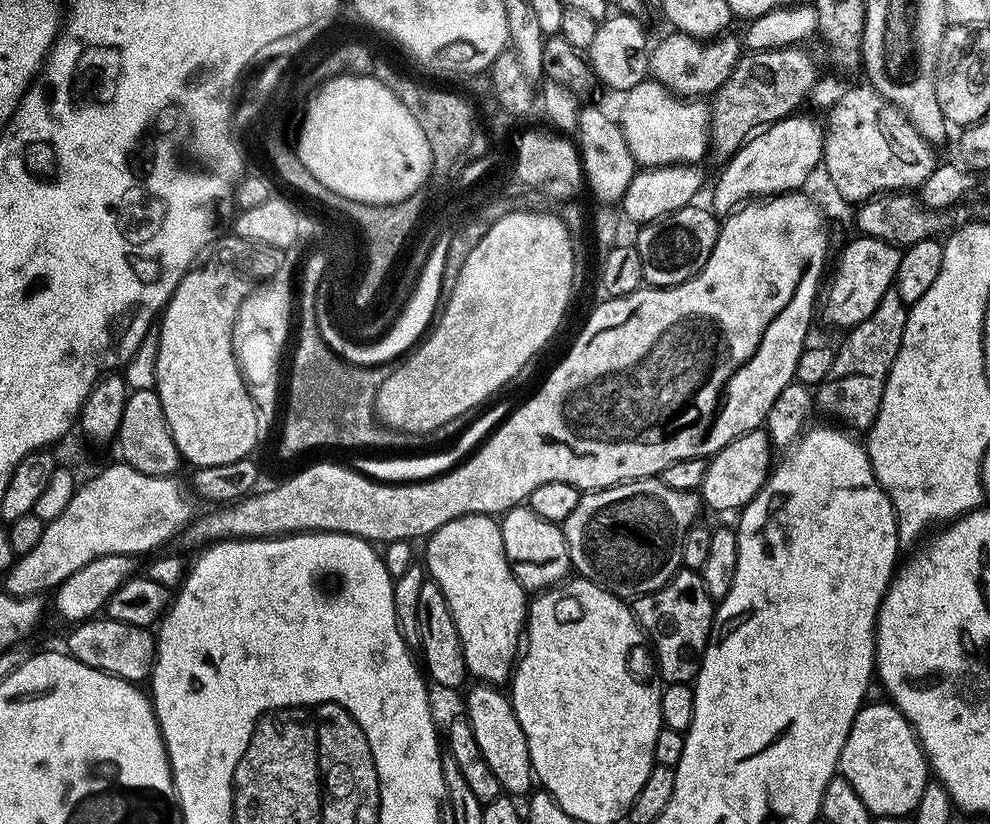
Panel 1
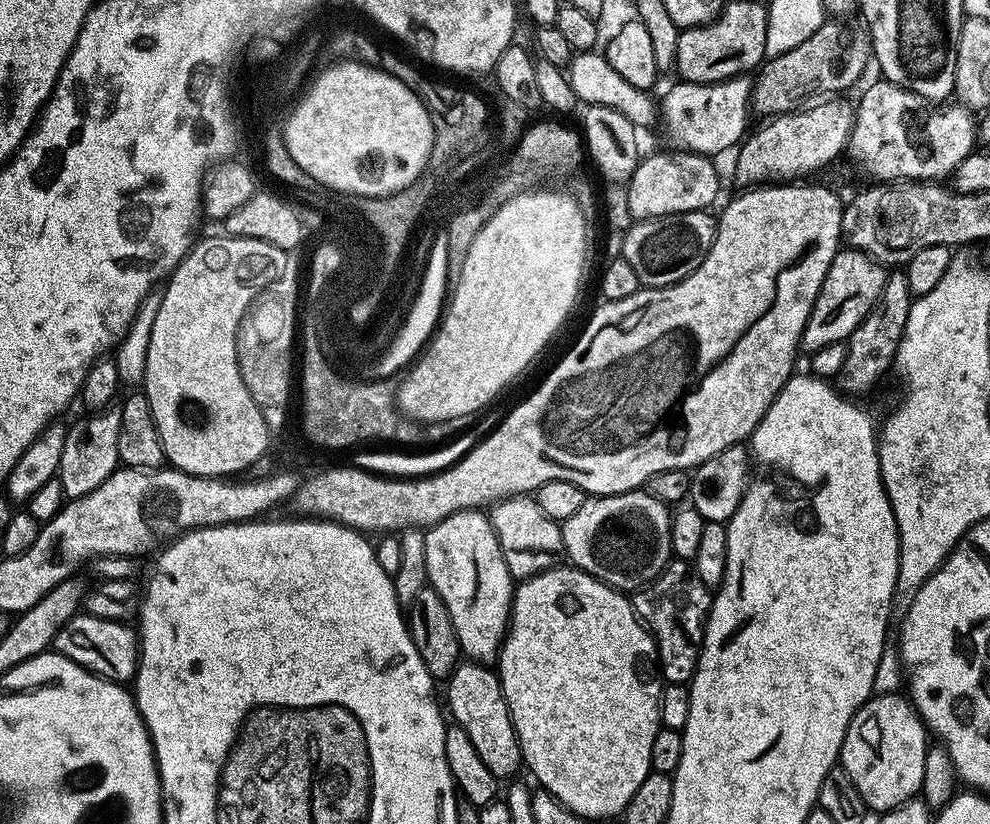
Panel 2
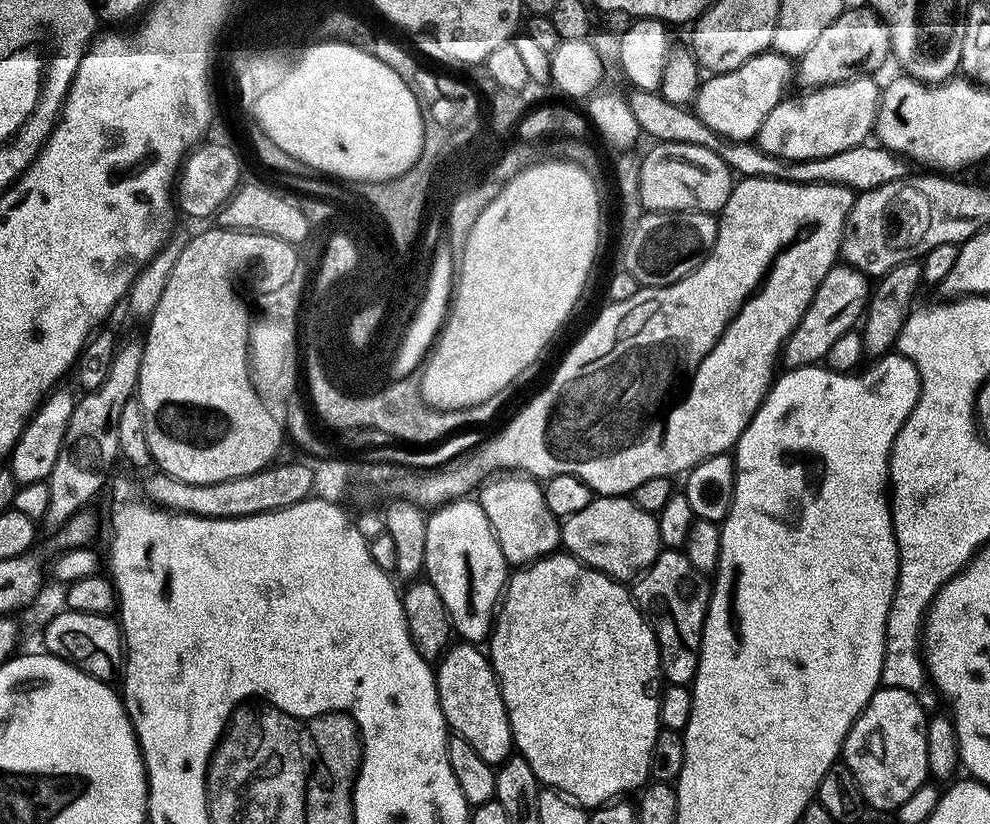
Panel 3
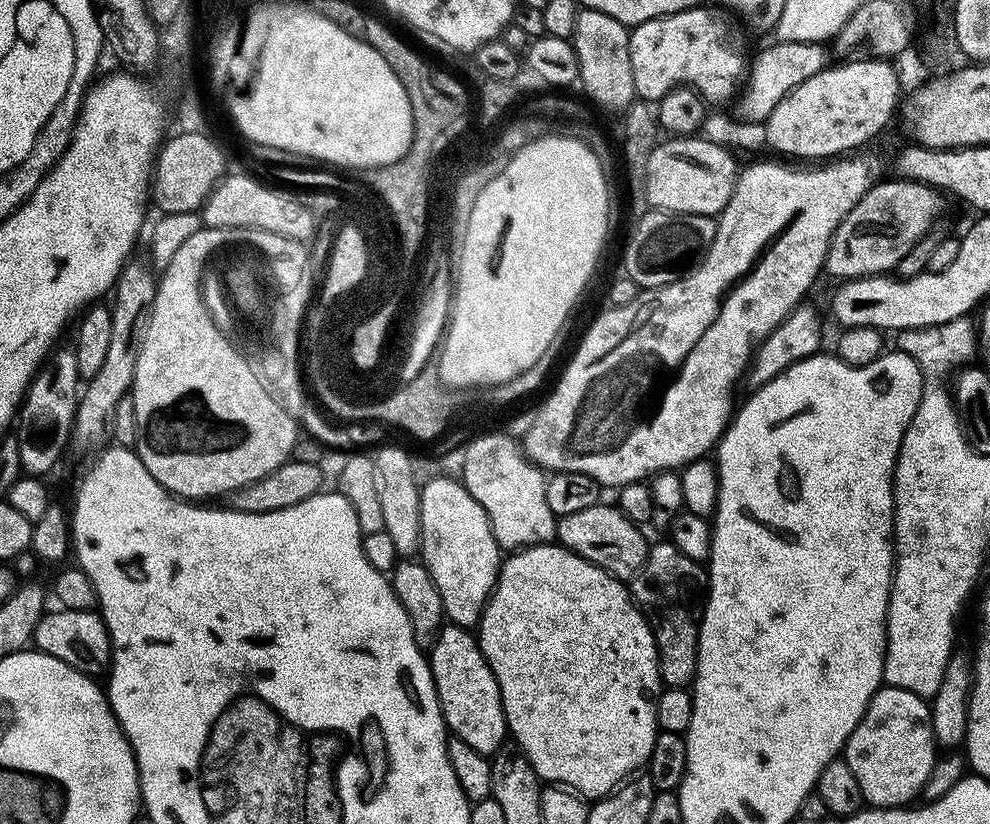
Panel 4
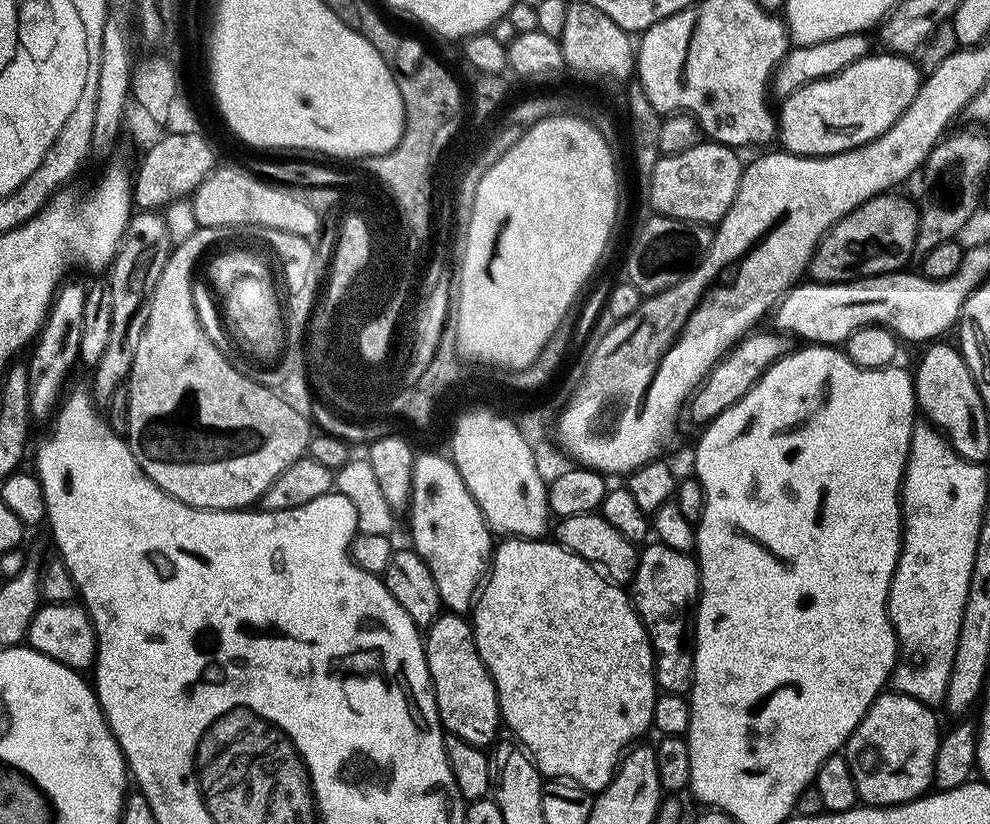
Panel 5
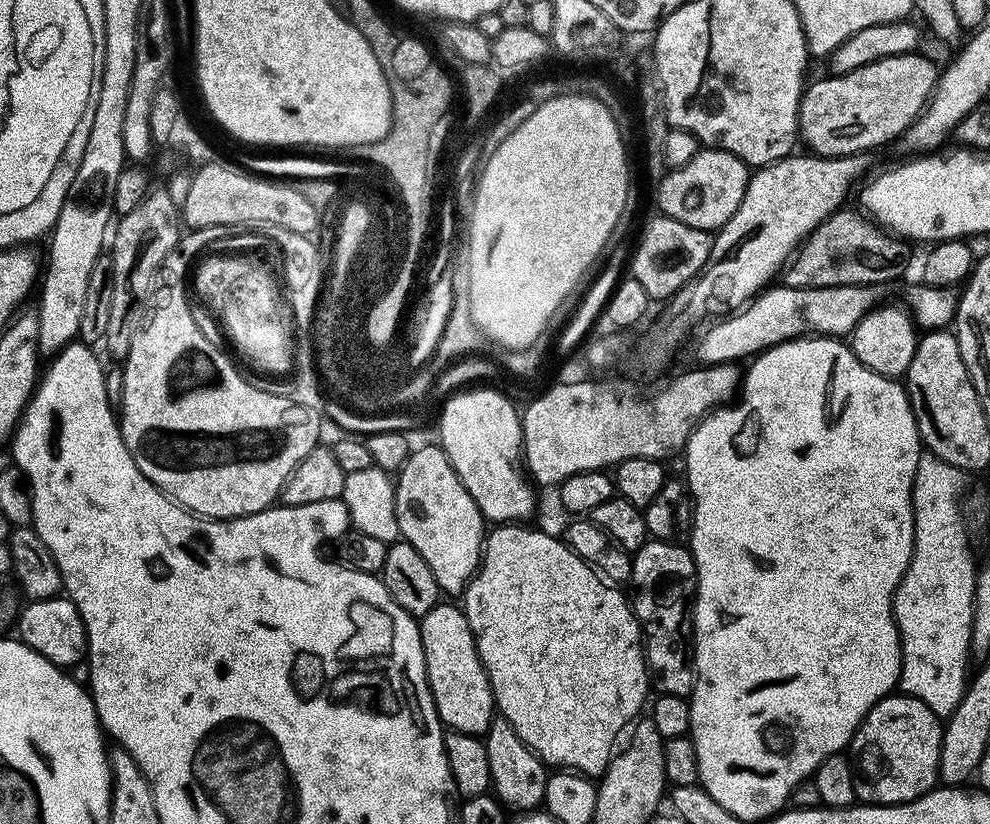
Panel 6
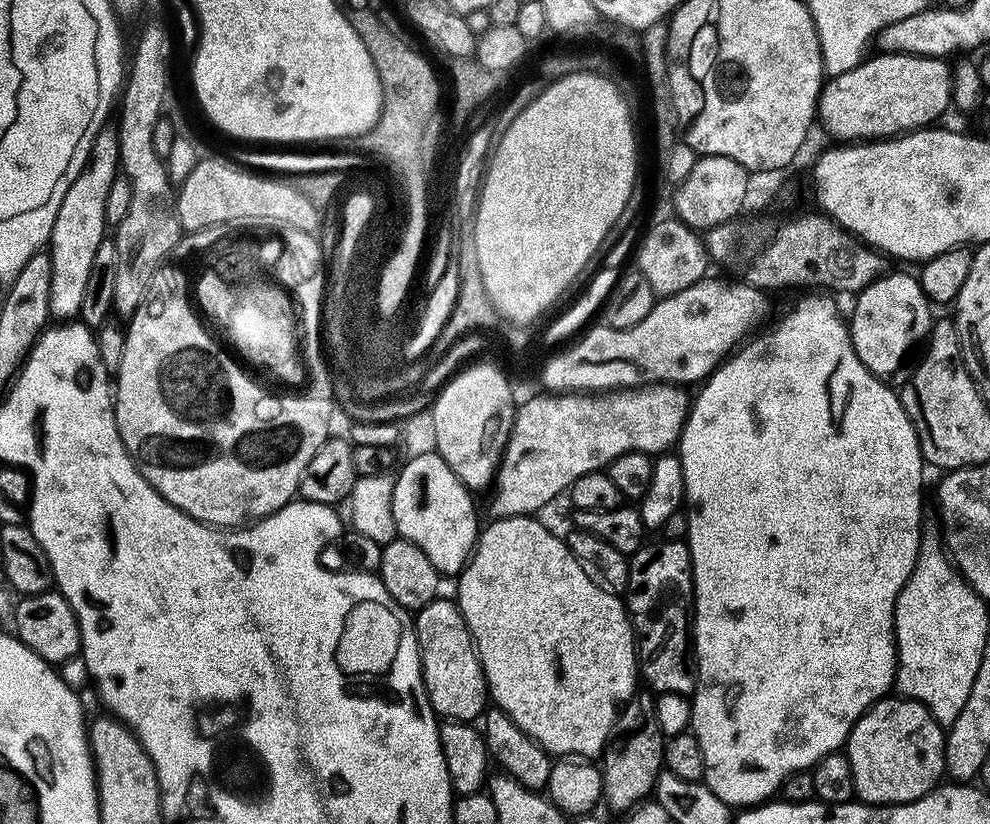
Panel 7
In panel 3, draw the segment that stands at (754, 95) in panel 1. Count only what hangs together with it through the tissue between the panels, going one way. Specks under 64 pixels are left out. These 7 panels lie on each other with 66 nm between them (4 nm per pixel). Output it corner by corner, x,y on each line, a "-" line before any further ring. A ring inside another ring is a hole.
867,6
853,10
845,10
837,20
831,24
818,42
806,50
804,56
798,60
798,84
805,93
815,92
818,88
829,88
835,84
845,84
857,79
865,68
865,73
876,74
880,67
892,56
892,39
888,33
888,25
880,19
877,12

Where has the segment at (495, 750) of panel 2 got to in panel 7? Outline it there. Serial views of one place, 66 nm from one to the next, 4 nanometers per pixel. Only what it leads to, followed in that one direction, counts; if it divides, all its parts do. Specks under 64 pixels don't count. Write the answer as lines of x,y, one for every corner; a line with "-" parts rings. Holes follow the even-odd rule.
437,598
432,604
415,613
414,623
420,647
420,665
424,671
424,688
428,692
428,701
436,711
437,717
441,721
457,724
472,724
479,721
490,704
488,683
484,677
480,656
476,653
476,643
466,626
466,618
460,613
459,603
452,601
451,604
444,598

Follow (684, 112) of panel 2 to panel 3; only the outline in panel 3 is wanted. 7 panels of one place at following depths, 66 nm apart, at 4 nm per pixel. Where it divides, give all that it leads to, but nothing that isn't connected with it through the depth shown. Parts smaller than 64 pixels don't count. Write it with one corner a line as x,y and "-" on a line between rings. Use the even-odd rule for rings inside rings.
777,52
764,53
736,71
703,81
694,101
694,112
708,129
731,143
749,143
759,137
766,118
785,99
786,86
791,80
793,83
795,74
789,57

